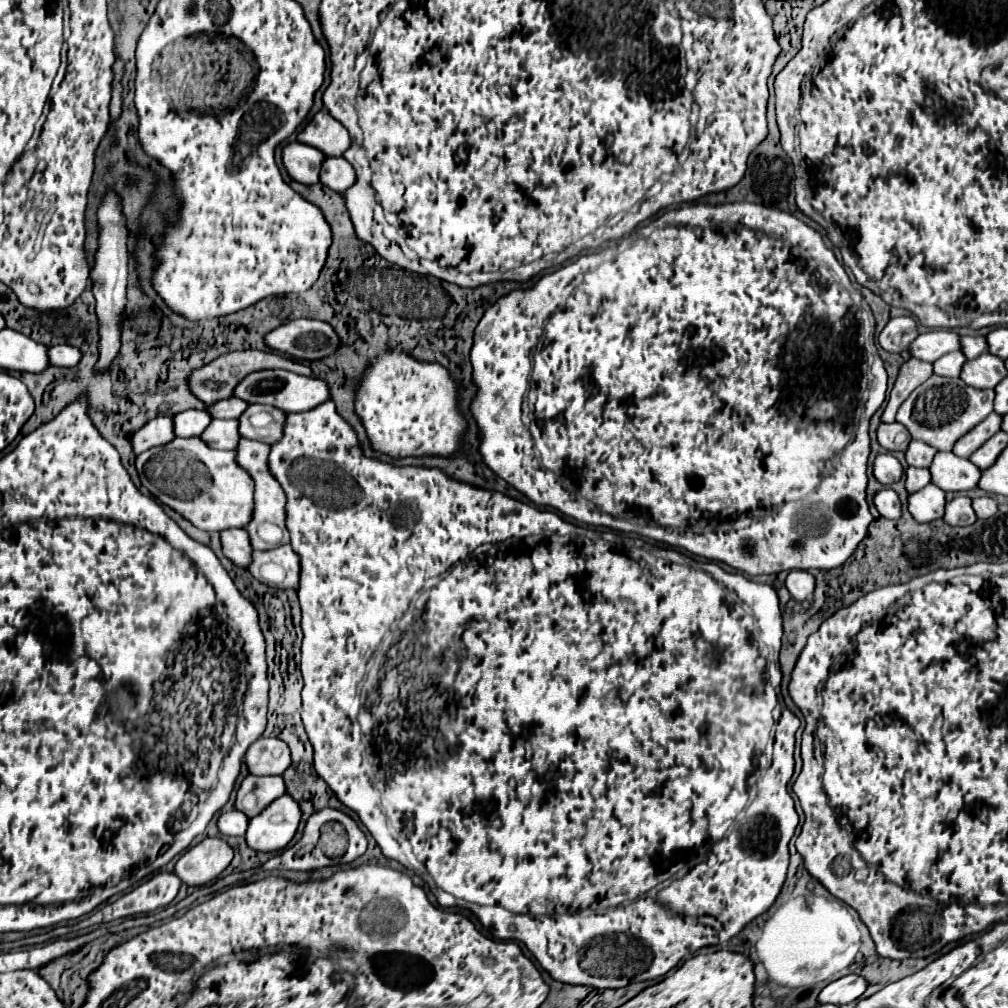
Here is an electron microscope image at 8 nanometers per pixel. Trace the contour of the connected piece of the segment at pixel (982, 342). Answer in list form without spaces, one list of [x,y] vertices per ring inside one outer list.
[[[962,336],[962,352],[968,360],[978,358],[980,354],[988,352],[988,344],[984,336]]]

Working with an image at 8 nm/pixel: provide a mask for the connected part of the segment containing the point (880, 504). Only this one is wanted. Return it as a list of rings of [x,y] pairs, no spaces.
[[[882,488],[882,490],[876,494],[874,504],[876,504],[878,512],[880,512],[884,518],[900,518],[900,514],[902,514],[900,498],[898,498],[898,494],[896,494],[892,488]]]

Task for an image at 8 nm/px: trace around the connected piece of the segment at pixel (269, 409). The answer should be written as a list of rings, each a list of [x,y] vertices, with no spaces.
[[[248,406],[240,416],[240,436],[276,444],[284,436],[286,412],[274,406]]]

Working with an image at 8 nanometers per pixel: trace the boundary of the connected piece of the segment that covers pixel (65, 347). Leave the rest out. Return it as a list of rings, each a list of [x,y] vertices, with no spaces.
[[[58,344],[48,348],[48,358],[52,358],[52,366],[72,368],[82,360],[82,352],[70,344]]]

